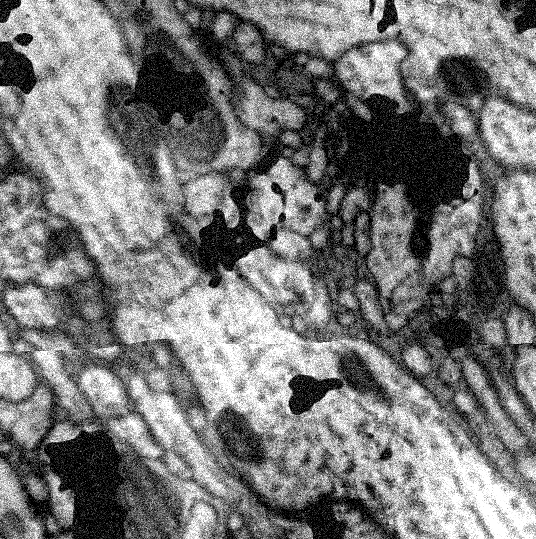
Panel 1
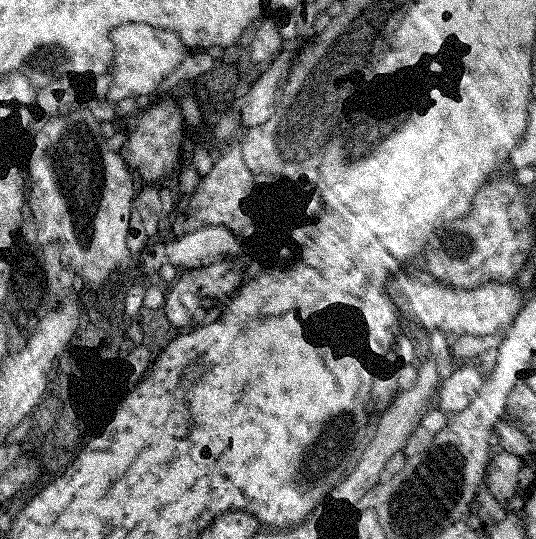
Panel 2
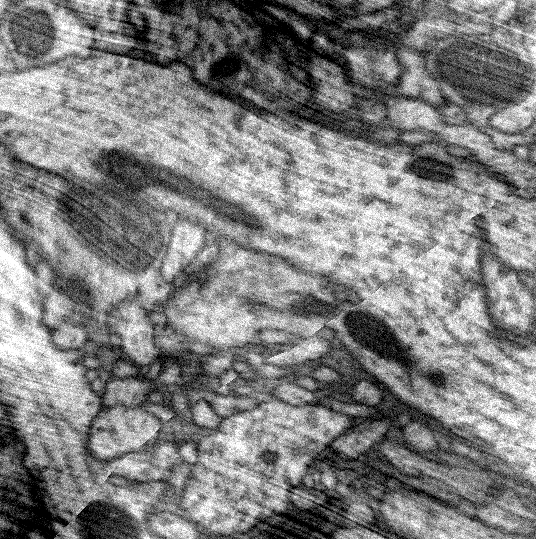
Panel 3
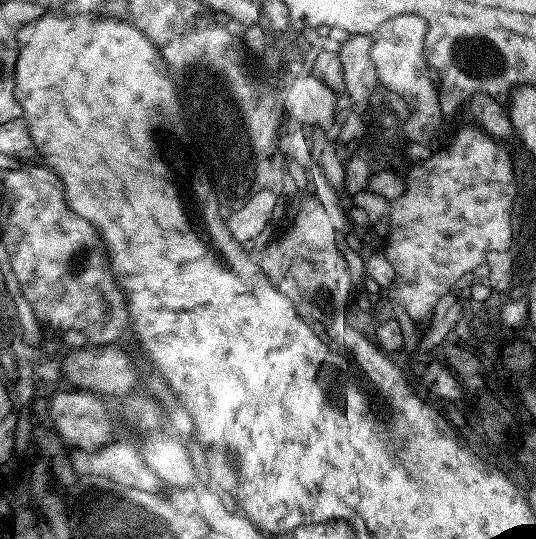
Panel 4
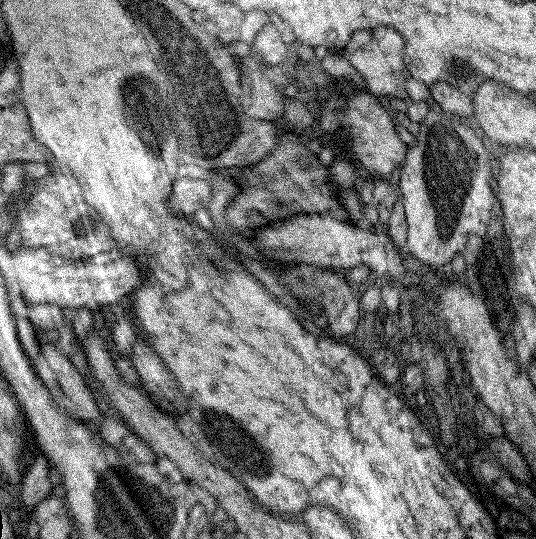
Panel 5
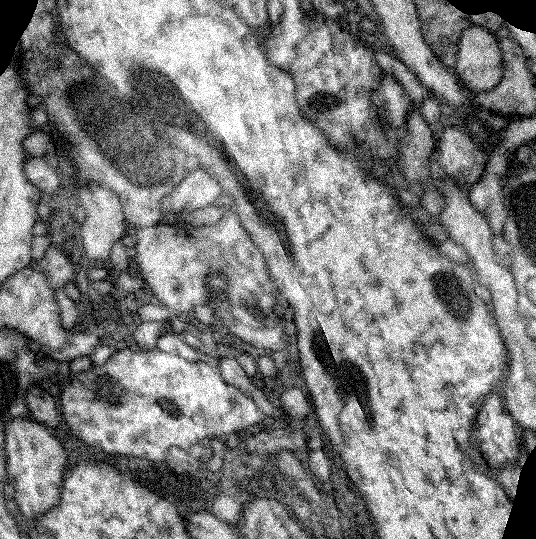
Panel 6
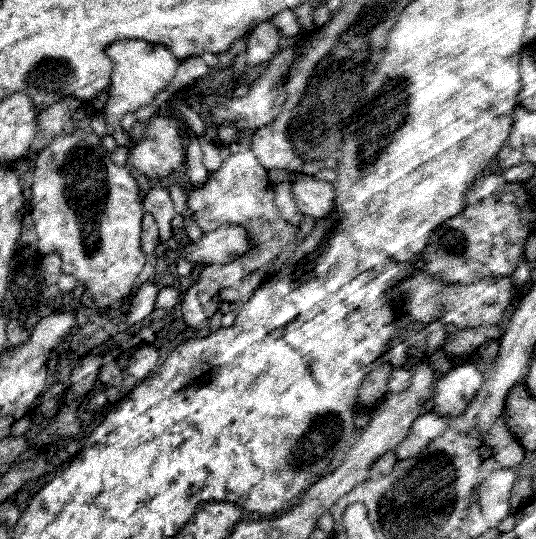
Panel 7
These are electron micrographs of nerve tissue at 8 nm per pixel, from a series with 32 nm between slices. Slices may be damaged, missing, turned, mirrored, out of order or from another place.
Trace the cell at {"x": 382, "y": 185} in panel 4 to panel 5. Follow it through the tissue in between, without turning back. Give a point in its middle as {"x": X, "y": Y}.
{"x": 386, "y": 196}

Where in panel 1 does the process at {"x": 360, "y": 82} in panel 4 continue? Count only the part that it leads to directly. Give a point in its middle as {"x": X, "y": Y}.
{"x": 330, "y": 95}

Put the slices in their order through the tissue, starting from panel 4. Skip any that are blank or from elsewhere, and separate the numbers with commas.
4, 3, 6, 1, 7, 2, 5

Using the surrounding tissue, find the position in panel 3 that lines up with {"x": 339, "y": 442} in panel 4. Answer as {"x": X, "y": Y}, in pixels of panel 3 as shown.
{"x": 421, "y": 332}

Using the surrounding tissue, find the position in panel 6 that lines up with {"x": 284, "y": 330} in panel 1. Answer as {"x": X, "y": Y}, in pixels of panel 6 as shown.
{"x": 298, "y": 311}

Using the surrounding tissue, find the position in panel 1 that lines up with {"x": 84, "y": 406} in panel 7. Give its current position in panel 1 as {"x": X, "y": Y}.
{"x": 474, "y": 405}

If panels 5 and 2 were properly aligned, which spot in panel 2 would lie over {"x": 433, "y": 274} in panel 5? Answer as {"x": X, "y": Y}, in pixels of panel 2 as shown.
{"x": 94, "y": 283}

